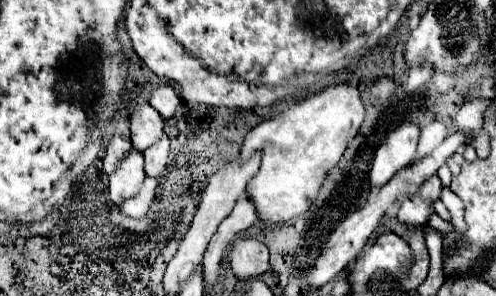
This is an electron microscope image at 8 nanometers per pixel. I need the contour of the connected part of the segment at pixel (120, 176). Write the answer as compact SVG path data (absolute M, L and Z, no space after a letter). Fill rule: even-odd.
M132 148L110 174L110 200L120 206L122 200L138 192L144 178L144 156L140 150Z

